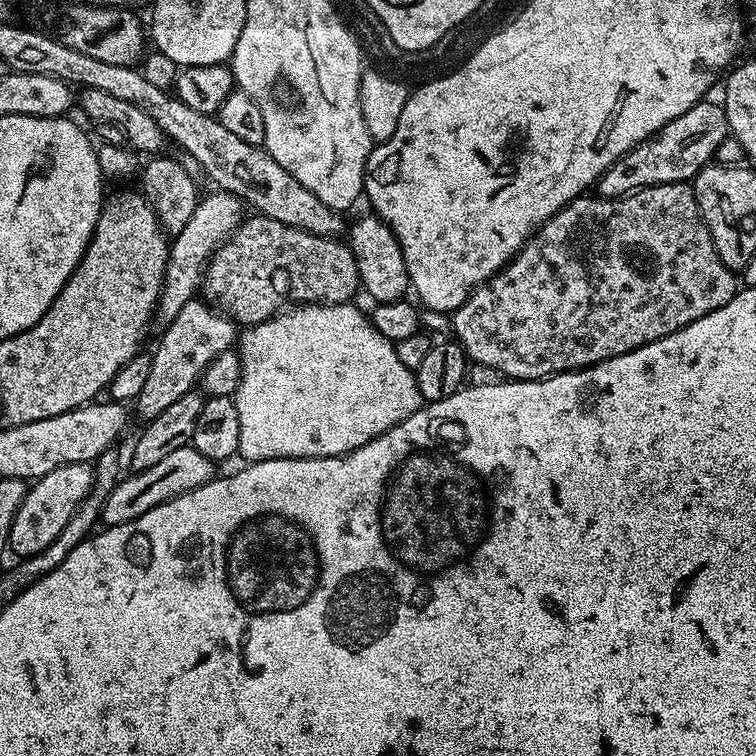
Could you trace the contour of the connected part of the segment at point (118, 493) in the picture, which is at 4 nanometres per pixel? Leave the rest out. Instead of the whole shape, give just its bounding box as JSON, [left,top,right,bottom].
[99,446,218,526]

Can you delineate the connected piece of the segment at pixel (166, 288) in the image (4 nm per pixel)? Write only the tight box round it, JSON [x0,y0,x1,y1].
[154,190,246,330]

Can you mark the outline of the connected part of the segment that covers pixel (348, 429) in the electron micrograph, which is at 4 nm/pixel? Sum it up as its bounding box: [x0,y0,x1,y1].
[234,302,422,462]

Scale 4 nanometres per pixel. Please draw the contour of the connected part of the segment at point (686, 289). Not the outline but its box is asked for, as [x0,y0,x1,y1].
[450,183,738,380]

